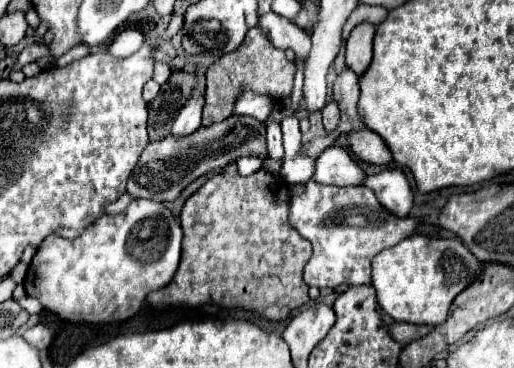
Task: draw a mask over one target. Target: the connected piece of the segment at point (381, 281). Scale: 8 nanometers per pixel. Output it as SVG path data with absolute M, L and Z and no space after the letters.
M409 236L397 246L391 246L383 250L373 260L373 286L377 290L377 302L383 312L387 312L397 322L409 322L409 324L429 324L437 326L447 320L447 312L455 296L465 290L471 282L477 280L481 274L483 262L479 262L469 248L461 240L445 240L445 238L427 238L427 236Z

